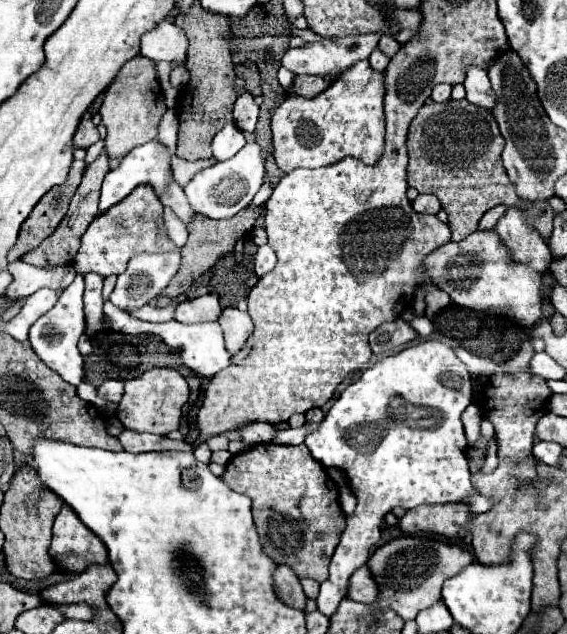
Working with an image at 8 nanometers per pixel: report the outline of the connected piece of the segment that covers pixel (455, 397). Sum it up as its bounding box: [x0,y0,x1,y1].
[306,341,498,615]

